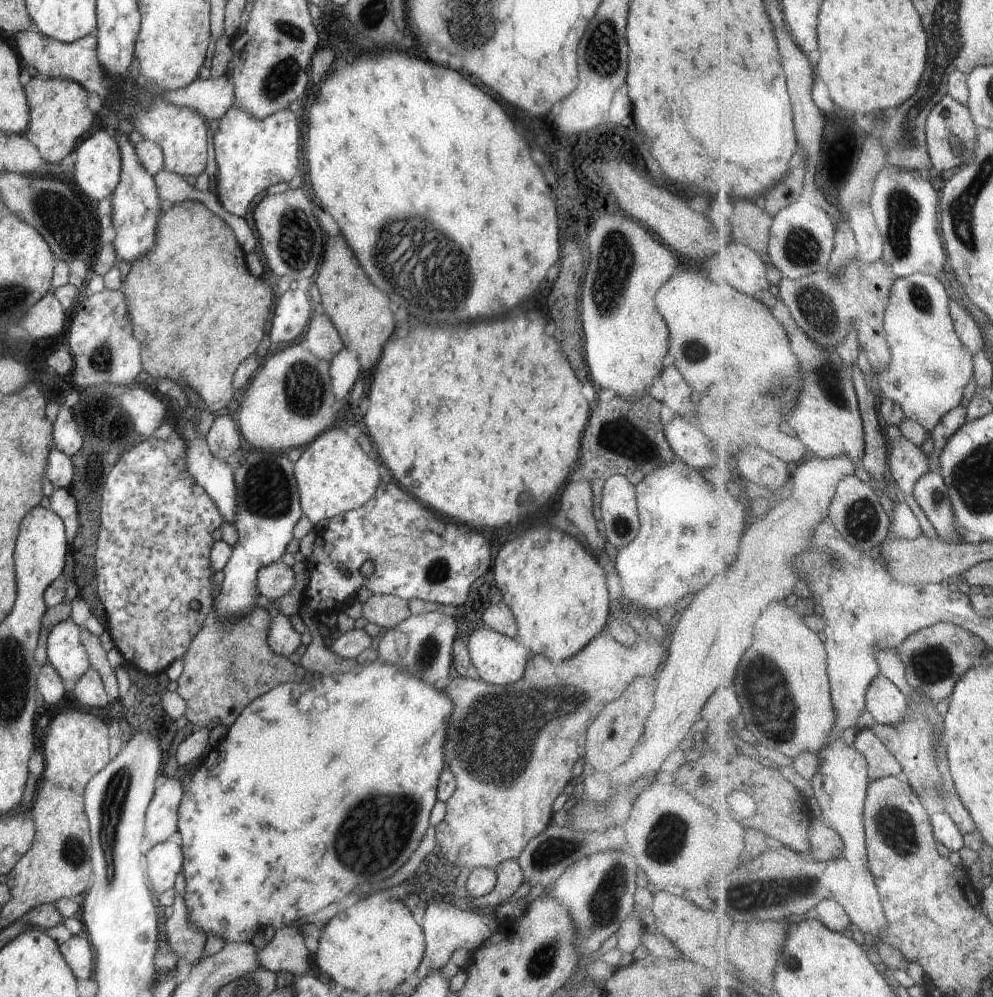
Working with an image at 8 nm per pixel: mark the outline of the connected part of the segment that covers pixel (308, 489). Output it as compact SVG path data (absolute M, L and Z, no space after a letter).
M325 429L301 451L292 469L298 486L301 512L311 524L360 507L373 496L380 481L377 471L379 462L369 458L344 430Z

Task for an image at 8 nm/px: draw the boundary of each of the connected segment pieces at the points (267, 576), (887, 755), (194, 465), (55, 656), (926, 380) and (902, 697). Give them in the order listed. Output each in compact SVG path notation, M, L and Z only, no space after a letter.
M281 560L262 566L256 576L258 594L267 599L281 598L291 590L294 582L293 570Z
M863 728L857 732L854 747L868 760L871 781L885 777L904 778L899 761L871 728Z
M187 408L181 412L177 420L175 430L179 432L178 436L186 440L186 469L195 479L196 483L209 495L209 498L215 503L219 514L226 522L234 522L236 515L236 488L234 483L234 470L225 463L224 460L215 458L206 445L205 438L199 436L195 430L195 409Z
M70 618L55 624L46 638L46 662L70 686L89 667L89 656L80 639L80 626Z
M915 273L908 277L897 278L891 289L890 305L886 310L885 326L887 326L886 333L888 334L888 341L890 342L892 350L892 361L885 369L882 369L879 374L877 374L878 385L880 386L880 390L884 394L884 397L893 400L893 402L899 402L903 407L907 418L921 424L921 426L929 432L932 432L947 413L950 413L954 408L957 408L959 404L961 404L961 400L963 400L964 386L967 386L971 380L974 380L974 356L963 346L961 339L957 336L957 332L955 332L955 321L951 316L950 304L951 298L947 296L946 286L943 286L943 283L940 282L936 276L926 275L925 273Z
M880 674L867 691L866 709L877 723L897 724L908 713L907 691L899 688L885 675Z

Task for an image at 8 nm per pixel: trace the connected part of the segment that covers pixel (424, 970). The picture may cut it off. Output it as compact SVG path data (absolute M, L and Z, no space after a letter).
M434 897L430 899L424 913L422 914L422 933L425 941L424 953L416 968L417 978L421 980L430 970L439 969L449 962L451 953L457 948L465 948L470 952L474 951L483 941L491 936L491 933L497 928L497 918L495 920L489 920L491 918L481 916L477 914L477 908L471 907L471 910L461 910L457 906L450 904L449 899L444 897Z

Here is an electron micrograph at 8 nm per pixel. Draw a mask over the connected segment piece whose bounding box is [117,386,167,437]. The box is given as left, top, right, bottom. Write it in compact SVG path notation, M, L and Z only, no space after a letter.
M125 388L121 396L117 398L121 408L129 415L133 430L143 436L152 436L152 432L163 422L165 418L165 404L155 398L155 394L143 390L143 388Z

